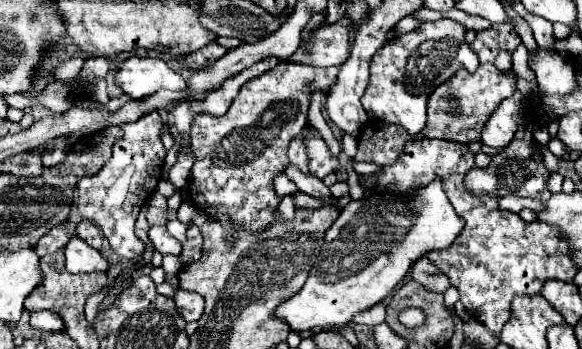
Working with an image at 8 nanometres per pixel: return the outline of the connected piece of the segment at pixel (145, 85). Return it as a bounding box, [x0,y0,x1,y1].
[115,56,185,100]

